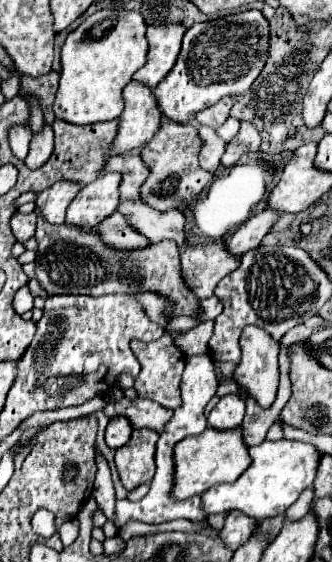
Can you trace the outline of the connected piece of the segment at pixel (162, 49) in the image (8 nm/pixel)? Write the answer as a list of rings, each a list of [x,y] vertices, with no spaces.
[[[159,24],[147,28],[149,54],[147,64],[135,72],[135,80],[141,80],[147,86],[157,86],[175,66],[175,60],[181,52],[183,24]]]

